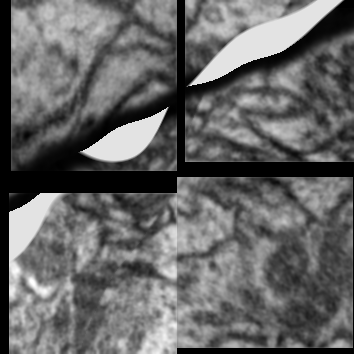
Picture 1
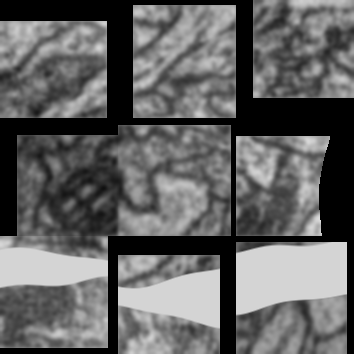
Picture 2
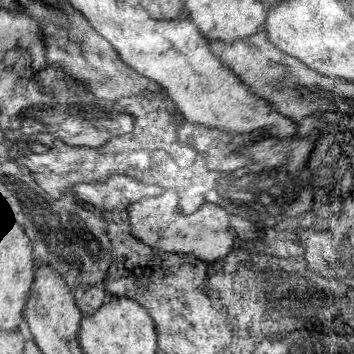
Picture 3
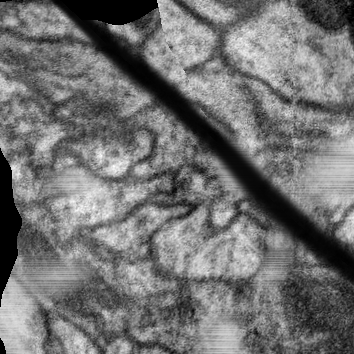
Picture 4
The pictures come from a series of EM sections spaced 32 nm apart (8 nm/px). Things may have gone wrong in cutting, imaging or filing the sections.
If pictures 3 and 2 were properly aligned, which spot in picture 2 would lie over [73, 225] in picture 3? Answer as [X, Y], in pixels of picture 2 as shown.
[255, 214]

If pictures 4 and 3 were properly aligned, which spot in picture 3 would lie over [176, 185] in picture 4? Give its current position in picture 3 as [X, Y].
[152, 165]

